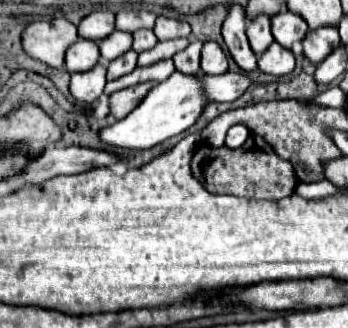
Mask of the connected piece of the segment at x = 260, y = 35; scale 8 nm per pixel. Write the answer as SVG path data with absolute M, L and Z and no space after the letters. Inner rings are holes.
M258 16L258 18L250 20L248 28L246 28L246 34L248 34L250 48L254 50L256 56L260 56L274 42L272 32L270 32L270 18L268 16Z

